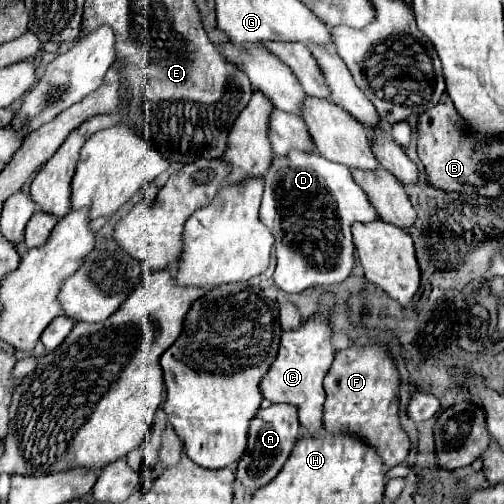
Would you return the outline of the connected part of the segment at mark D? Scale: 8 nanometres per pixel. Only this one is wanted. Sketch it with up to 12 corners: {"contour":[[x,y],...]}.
{"contour":[[275,156],[261,220],[287,294],[345,282],[353,224],[379,220],[351,170]]}

